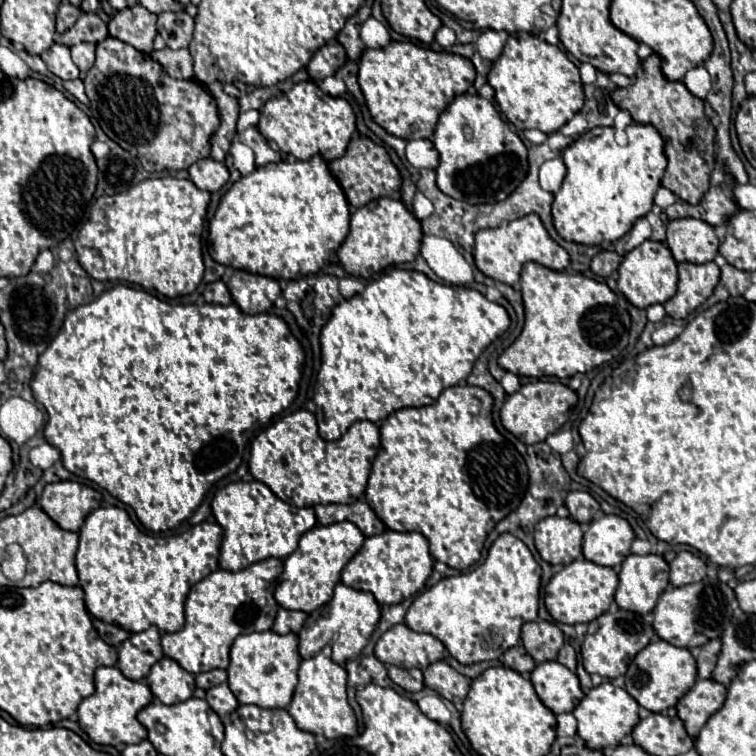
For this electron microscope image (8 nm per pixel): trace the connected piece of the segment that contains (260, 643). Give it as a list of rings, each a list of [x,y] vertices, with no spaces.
[[[262,631],[240,635],[230,649],[230,665],[226,669],[228,685],[238,703],[258,705],[262,709],[286,709],[298,683],[300,661],[302,657],[298,655],[298,637],[294,633],[278,635],[274,631]]]

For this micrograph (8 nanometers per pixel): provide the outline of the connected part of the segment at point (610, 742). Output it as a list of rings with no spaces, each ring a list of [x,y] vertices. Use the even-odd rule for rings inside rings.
[[[604,681],[600,687],[592,687],[578,707],[572,711],[578,721],[578,735],[586,743],[588,749],[604,749],[616,747],[624,735],[628,735],[638,723],[638,703],[622,689],[614,687],[610,681]]]

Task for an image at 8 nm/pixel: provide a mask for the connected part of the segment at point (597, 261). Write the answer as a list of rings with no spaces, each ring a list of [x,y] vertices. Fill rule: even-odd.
[[[600,251],[598,255],[592,257],[590,267],[592,267],[594,275],[598,275],[598,277],[610,277],[618,269],[620,261],[622,261],[622,257],[616,251]]]

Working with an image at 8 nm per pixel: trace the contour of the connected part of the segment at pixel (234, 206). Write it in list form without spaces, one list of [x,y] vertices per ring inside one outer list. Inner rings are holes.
[[[316,155],[310,161],[266,163],[262,167],[256,167],[256,171],[252,171],[250,175],[240,177],[222,195],[218,209],[208,225],[208,241],[212,245],[212,259],[216,263],[288,281],[318,273],[348,235],[348,225],[350,205],[344,197],[344,191],[328,171],[328,163],[320,155]]]

